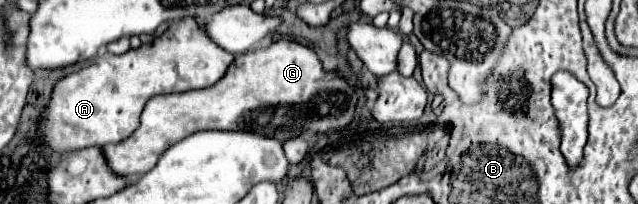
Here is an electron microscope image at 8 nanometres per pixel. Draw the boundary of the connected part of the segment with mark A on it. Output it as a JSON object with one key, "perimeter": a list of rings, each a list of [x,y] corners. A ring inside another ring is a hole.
{"perimeter":[[[182,18],[178,22],[172,22],[168,30],[162,36],[154,38],[150,44],[142,44],[136,50],[130,48],[128,52],[120,56],[106,52],[98,56],[90,66],[84,66],[82,70],[64,76],[60,82],[56,82],[56,88],[52,88],[48,108],[44,108],[44,112],[40,114],[40,122],[36,130],[40,140],[44,140],[44,144],[52,146],[56,152],[70,152],[70,150],[82,150],[88,146],[104,146],[112,142],[122,142],[140,124],[140,114],[152,96],[198,90],[198,88],[208,88],[216,84],[226,74],[234,56],[218,48],[212,40],[208,40],[208,36],[202,32],[202,24],[204,20]]]}

